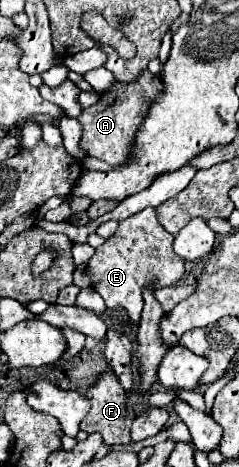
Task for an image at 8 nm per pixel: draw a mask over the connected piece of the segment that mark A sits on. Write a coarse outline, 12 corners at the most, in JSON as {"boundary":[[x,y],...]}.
{"boundary":[[161,79],[113,81],[77,117],[81,149],[123,165]]}

